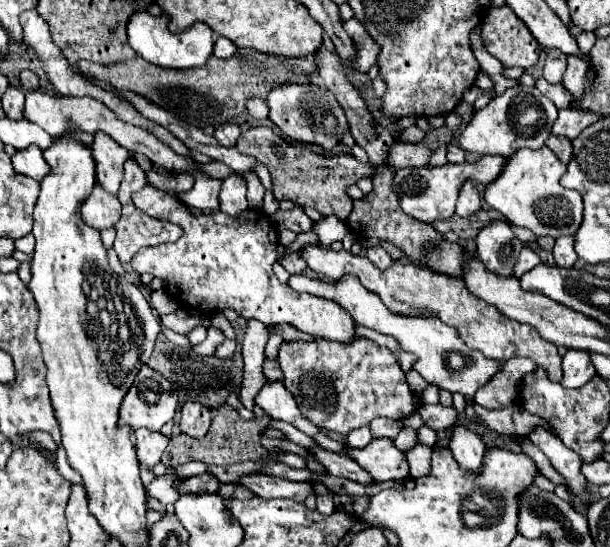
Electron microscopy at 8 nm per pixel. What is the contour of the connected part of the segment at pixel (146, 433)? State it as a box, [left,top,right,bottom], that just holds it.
[135,428,169,468]

